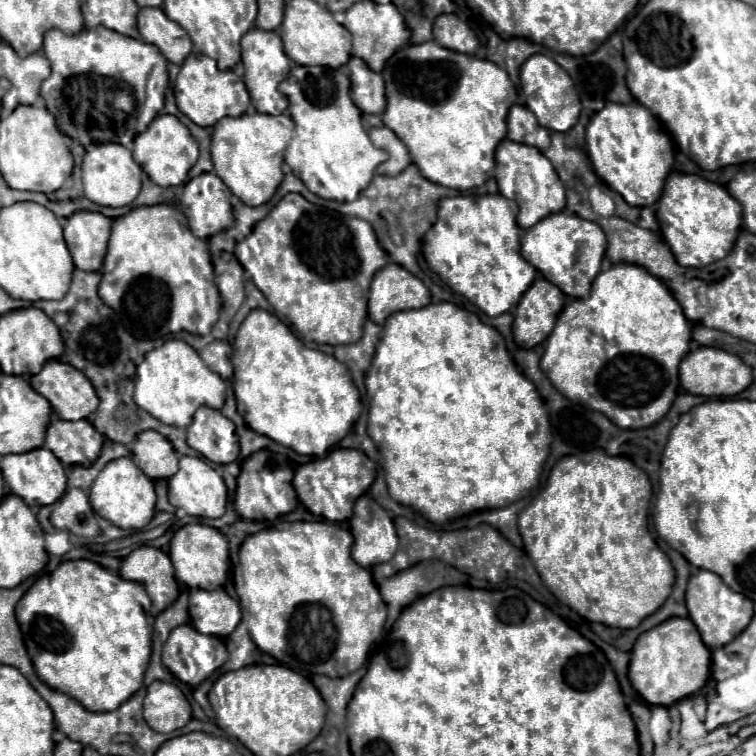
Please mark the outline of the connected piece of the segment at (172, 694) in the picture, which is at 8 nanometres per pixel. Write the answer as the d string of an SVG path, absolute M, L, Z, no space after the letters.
M155 681L147 687L143 715L153 731L171 733L189 723L191 705L177 685Z

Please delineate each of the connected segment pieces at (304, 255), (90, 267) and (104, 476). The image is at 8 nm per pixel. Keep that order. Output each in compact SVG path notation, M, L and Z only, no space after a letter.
M299 193L285 195L253 233L235 245L235 257L277 315L283 315L303 339L327 345L361 339L369 283L375 271L389 263L367 221L317 207Z
M77 211L67 217L65 241L81 271L99 271L107 253L107 241L111 233L111 219L101 213Z
M129 457L115 459L103 467L103 471L93 481L91 493L89 493L91 507L107 521L111 521L115 527L121 529L143 529L151 517L155 515L155 489L153 481L135 467L135 463Z

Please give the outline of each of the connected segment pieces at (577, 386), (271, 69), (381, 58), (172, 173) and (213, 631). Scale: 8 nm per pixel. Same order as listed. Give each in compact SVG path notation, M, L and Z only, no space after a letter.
M619 263L595 277L587 299L575 299L559 313L555 329L547 337L541 371L567 399L605 413L621 429L641 429L669 411L679 387L677 367L689 351L689 341L691 323L671 291L643 267Z
M251 29L243 35L241 39L241 49L243 49L243 67L245 75L243 81L247 85L247 91L251 95L251 103L259 113L267 115L281 115L287 109L287 97L279 93L277 85L289 75L291 71L291 59L283 51L281 37L275 31L263 31L263 29Z
M359 1L353 7L345 11L343 25L353 35L353 55L359 55L373 71L381 71L383 63L403 45L409 43L409 29L405 27L405 21L397 7L393 3L389 5L377 5L373 1Z
M161 113L149 123L149 127L143 133L135 137L133 155L153 183L157 183L159 187L173 187L173 185L181 185L187 179L189 169L199 157L199 149L189 129L175 115Z
M193 589L189 597L189 615L199 633L227 637L241 621L241 607L223 589Z

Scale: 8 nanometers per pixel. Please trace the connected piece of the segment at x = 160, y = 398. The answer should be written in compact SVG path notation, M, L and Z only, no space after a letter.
M171 339L165 341L161 347L149 351L143 363L137 367L133 399L141 409L151 413L161 423L187 427L193 419L193 413L201 405L207 405L211 409L223 407L225 381L203 363L199 353L191 345L179 339Z

